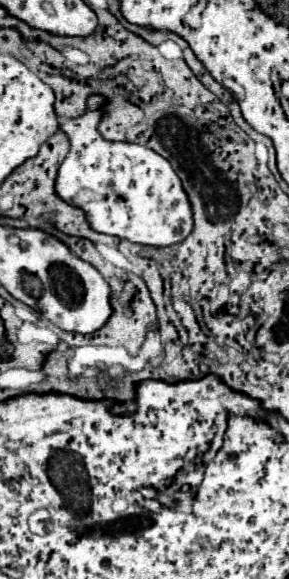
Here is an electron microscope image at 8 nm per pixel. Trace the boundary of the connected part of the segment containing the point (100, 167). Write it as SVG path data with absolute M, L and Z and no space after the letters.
M92 95L92 99L88 99L88 111L84 115L76 119L60 121L60 129L70 139L70 153L58 169L56 183L54 183L56 195L68 205L82 209L88 225L98 233L106 233L112 237L128 239L132 243L150 245L150 247L168 247L184 241L194 229L194 219L192 219L192 207L180 177L174 173L170 161L158 155L150 147L102 139L102 135L98 133L102 101L104 99L100 95Z

